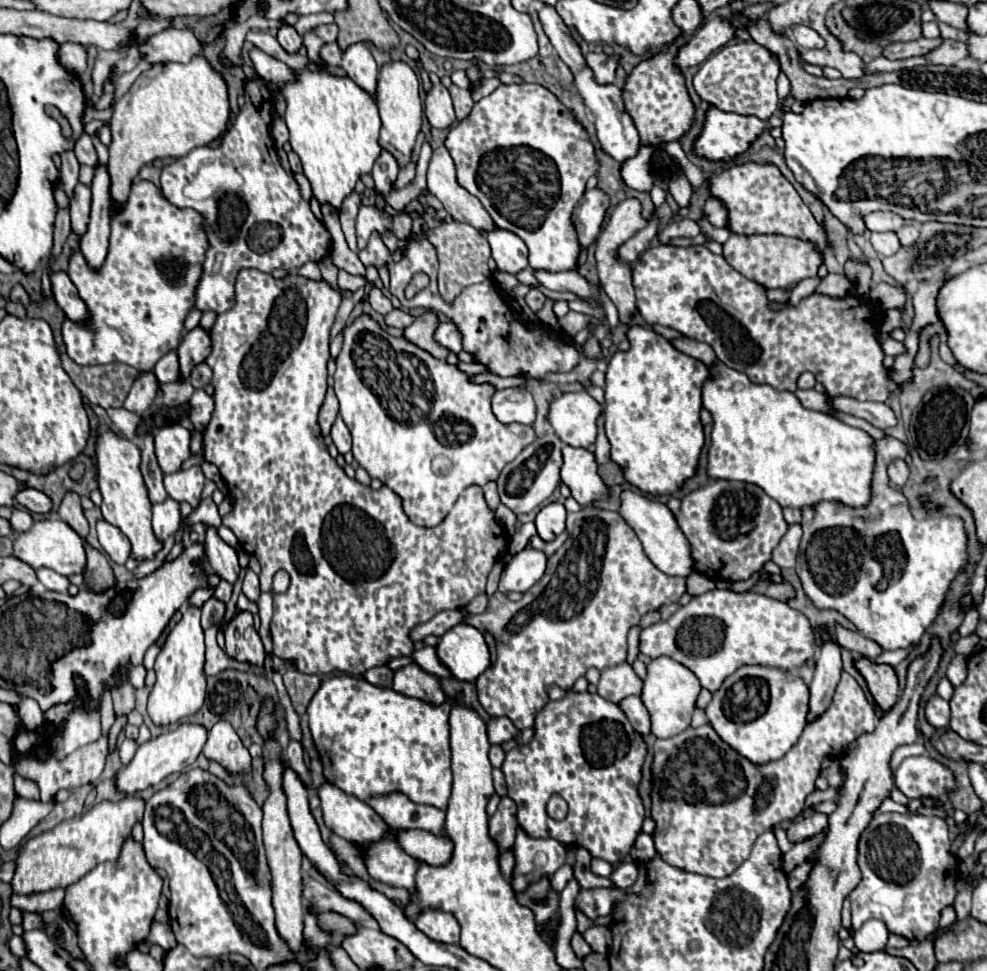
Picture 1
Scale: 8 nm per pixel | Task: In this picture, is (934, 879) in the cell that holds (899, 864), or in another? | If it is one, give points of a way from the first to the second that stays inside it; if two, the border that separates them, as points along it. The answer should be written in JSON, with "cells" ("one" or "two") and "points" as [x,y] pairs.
{"cells":"one","points":[[917,872]]}

